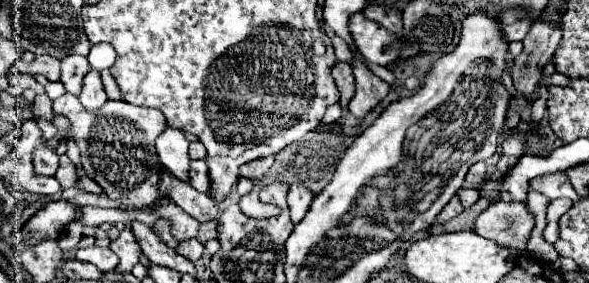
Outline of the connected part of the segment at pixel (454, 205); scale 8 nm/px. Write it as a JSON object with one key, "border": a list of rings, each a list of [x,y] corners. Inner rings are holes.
{"border":[[[454,197],[454,199],[450,199],[450,203],[440,211],[440,215],[438,215],[438,223],[446,223],[446,221],[450,221],[450,219],[454,219],[454,217],[458,217],[460,213],[464,211],[464,207],[460,205],[460,201],[458,201],[458,197]]]}

